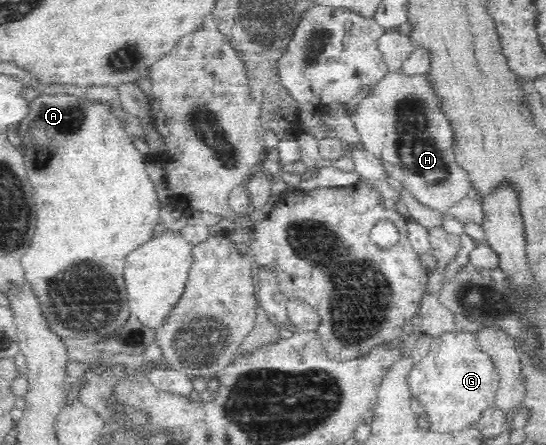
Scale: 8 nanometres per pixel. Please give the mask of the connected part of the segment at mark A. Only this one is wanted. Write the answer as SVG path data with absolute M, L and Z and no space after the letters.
M43 93L29 103L28 110L27 117L17 128L25 148L27 175L33 187L37 187L37 229L25 257L21 259L23 273L29 290L39 301L51 333L70 348L96 351L103 339L113 337L125 327L131 315L123 281L125 257L153 239L157 223L161 229L162 206L157 201L156 185L146 172L150 157L136 149L132 137L125 132L107 102L89 100L81 93L72 96Z

